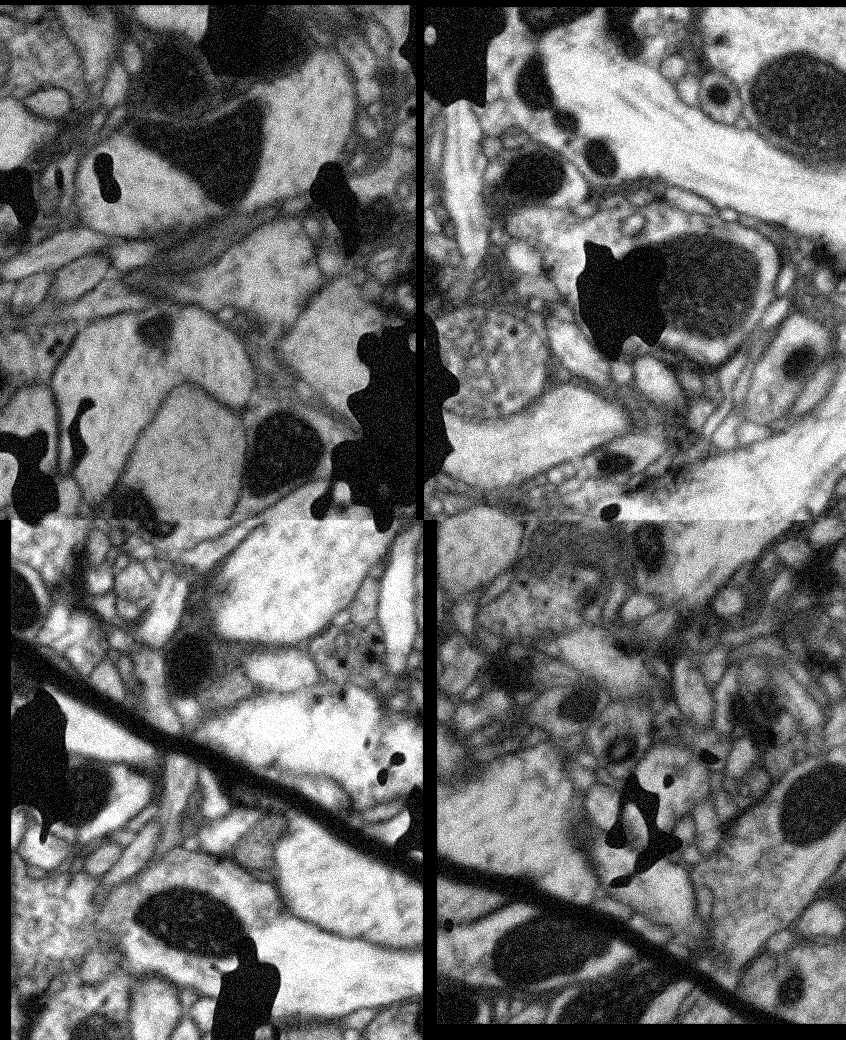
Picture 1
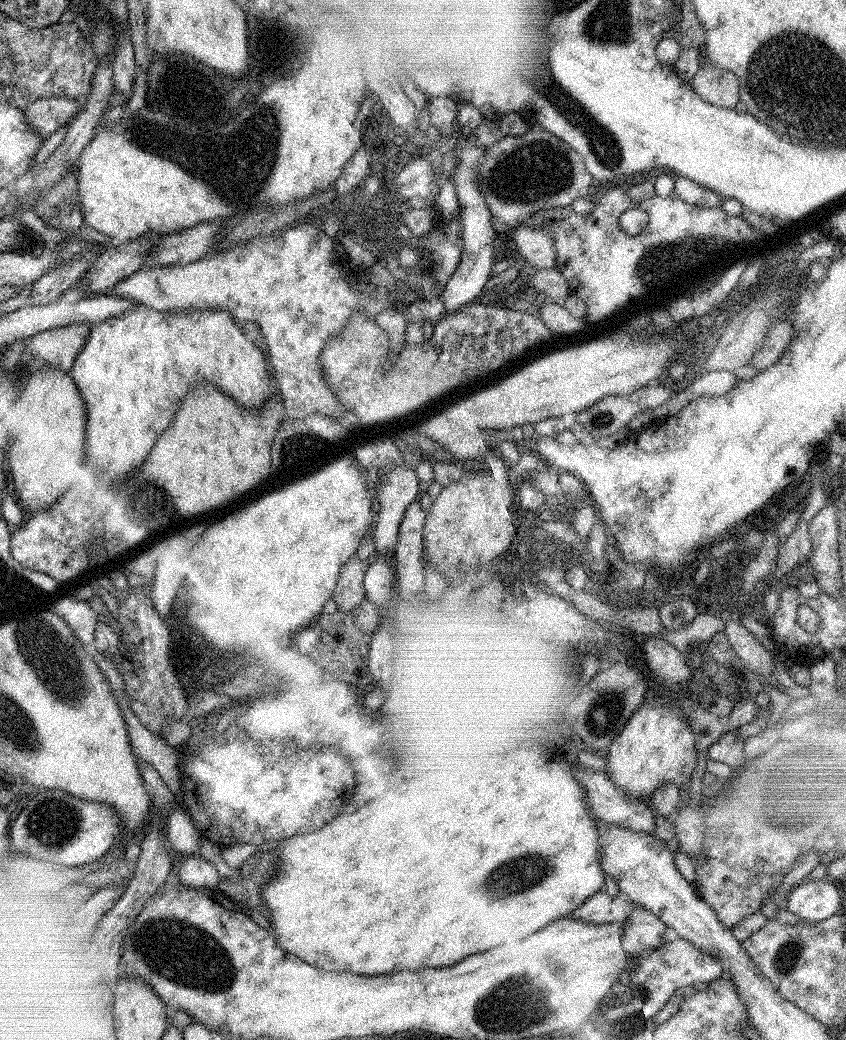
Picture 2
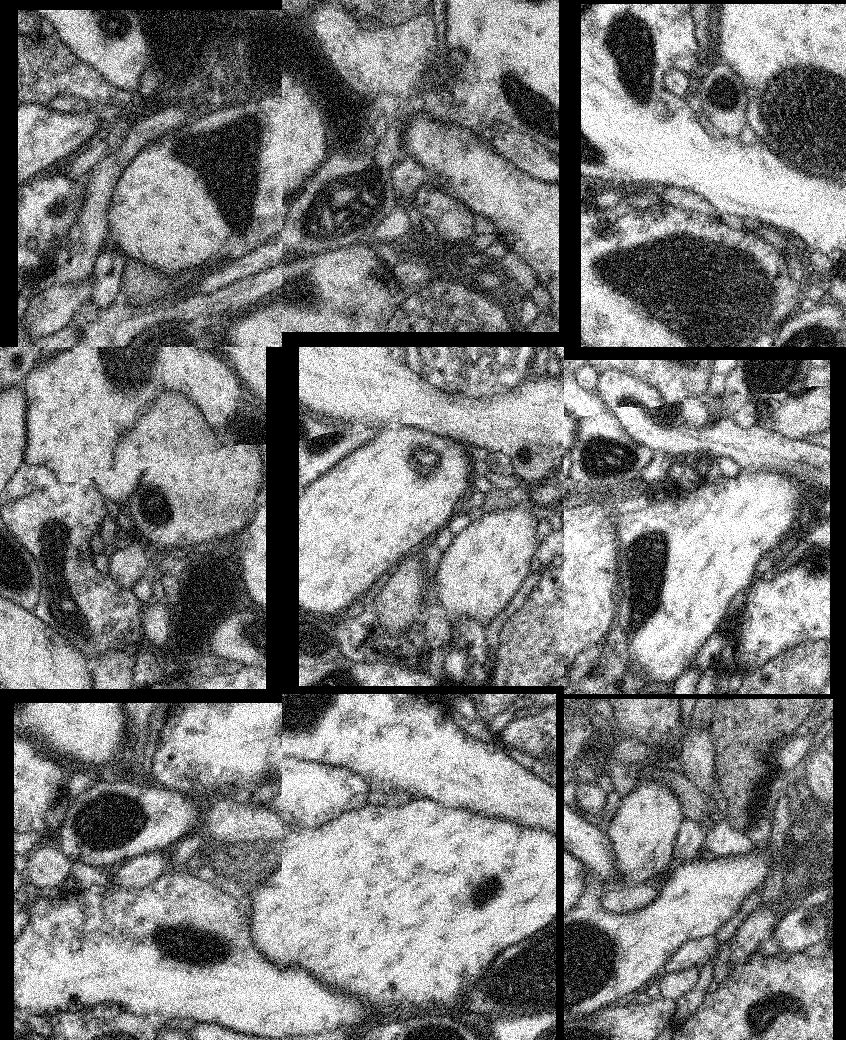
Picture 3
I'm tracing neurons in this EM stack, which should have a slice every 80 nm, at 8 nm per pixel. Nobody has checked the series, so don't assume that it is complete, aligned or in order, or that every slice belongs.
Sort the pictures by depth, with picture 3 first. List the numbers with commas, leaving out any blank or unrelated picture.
3, 1, 2

